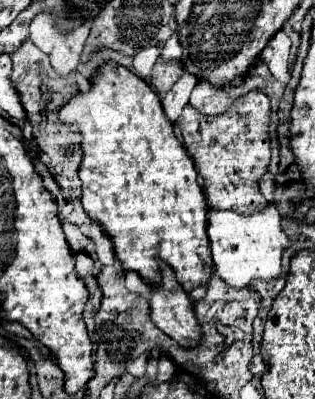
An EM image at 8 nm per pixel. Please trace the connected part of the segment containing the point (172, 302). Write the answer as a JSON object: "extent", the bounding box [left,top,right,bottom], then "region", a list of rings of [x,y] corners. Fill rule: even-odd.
{"extent":[148,260,200,348],"region":[[[158,260],[158,264],[160,264],[160,284],[148,284],[148,288],[150,288],[152,322],[154,322],[162,332],[166,332],[170,338],[174,338],[180,346],[192,348],[192,346],[196,346],[198,340],[200,340],[200,326],[198,326],[198,320],[196,320],[196,314],[194,314],[190,296],[186,294],[184,286],[176,280],[174,270],[172,270],[166,262],[162,262],[162,260]]]}

